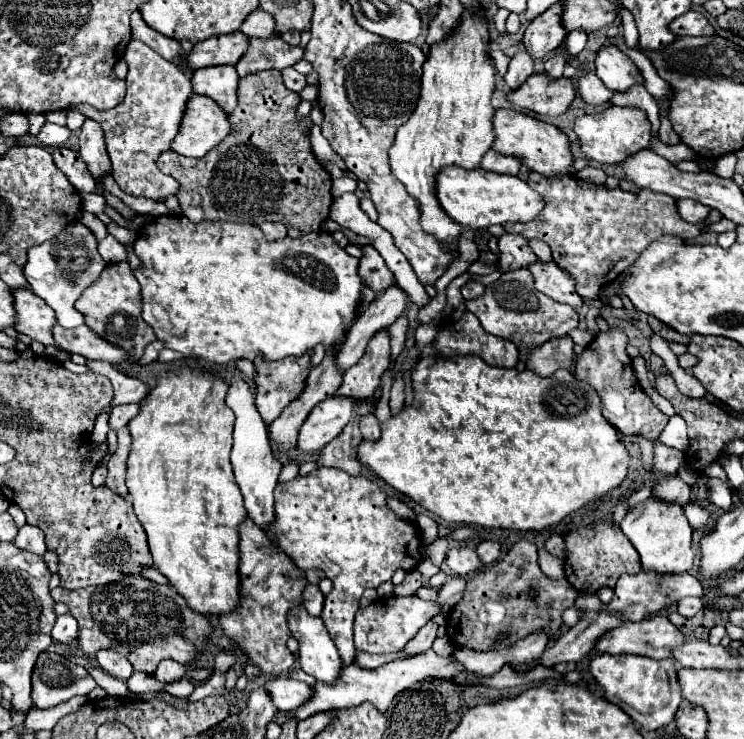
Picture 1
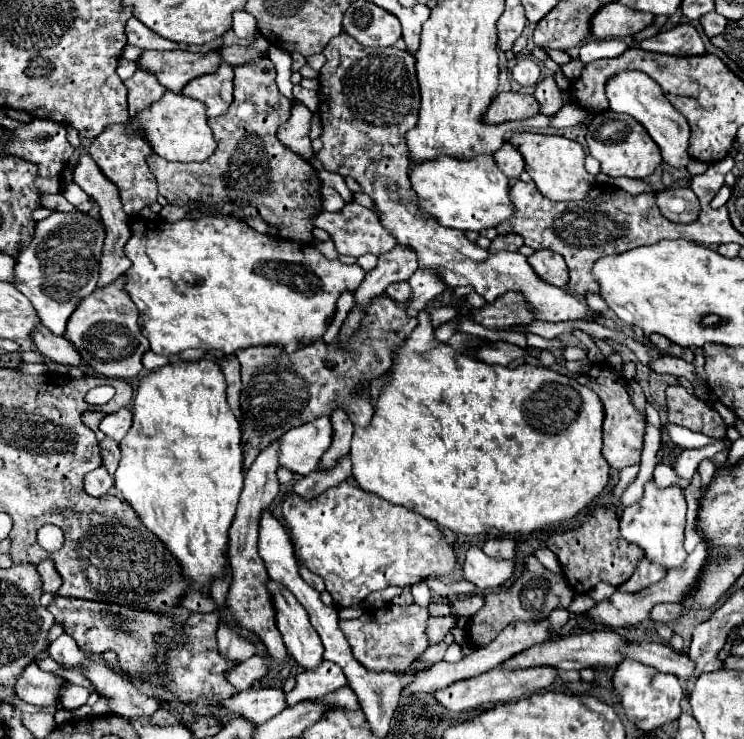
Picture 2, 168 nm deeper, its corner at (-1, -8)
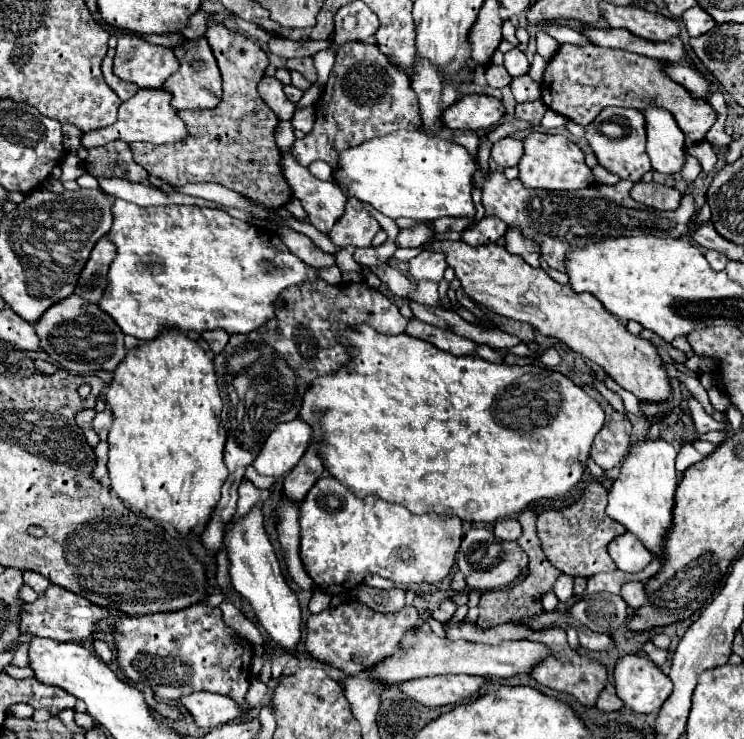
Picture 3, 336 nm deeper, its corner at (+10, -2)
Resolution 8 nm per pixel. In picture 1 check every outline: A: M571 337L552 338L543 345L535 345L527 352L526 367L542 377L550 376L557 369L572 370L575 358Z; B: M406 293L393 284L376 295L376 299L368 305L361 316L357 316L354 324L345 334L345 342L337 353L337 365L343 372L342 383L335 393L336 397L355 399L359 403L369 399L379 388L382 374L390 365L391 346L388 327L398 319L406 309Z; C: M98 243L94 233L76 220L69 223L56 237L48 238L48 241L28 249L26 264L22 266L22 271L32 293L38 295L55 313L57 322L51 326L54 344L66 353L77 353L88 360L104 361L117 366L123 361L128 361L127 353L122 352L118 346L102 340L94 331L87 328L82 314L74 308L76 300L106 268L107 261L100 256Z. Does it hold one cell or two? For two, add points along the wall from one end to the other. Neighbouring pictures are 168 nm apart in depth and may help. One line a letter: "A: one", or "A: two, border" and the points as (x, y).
A: one
B: two, border (387, 330), (384, 328), (377, 332), (367, 342), (362, 356), (343, 372)
C: two, border (56, 322), (66, 328), (84, 324)

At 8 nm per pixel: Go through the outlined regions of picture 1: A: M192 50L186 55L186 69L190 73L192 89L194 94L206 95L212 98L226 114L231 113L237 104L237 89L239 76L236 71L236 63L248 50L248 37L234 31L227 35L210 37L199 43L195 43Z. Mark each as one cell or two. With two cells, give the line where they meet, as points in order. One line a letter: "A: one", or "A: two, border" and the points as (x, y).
A: two, border (235, 65), (203, 66), (190, 73)

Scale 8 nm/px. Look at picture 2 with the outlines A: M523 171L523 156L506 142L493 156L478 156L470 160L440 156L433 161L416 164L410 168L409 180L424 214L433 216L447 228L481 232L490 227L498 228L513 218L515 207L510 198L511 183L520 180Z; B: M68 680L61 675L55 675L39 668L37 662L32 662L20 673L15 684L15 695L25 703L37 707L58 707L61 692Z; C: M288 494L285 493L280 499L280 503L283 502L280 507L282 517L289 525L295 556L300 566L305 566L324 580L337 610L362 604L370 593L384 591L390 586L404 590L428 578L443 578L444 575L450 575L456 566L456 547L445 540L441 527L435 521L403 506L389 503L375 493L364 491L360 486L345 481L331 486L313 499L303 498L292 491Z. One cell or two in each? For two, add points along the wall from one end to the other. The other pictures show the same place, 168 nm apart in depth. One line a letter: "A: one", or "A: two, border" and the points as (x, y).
A: two, border (493, 156), (494, 164), (512, 181)
B: one
C: one

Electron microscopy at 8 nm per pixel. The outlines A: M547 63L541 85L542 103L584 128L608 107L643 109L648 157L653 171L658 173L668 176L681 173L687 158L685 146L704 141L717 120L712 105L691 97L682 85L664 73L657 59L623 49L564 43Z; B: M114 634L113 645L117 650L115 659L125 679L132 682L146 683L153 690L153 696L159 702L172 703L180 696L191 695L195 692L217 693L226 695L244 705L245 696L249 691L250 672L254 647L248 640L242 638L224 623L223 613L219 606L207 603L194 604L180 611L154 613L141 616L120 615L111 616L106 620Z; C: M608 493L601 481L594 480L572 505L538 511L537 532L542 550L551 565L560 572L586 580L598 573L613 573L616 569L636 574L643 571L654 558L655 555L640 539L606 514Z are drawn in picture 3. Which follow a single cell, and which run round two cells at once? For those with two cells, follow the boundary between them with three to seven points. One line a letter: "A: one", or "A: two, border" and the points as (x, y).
A: two, border (643, 109), (649, 105), (665, 108), (684, 135), (685, 145)
B: one
C: two, border (626, 531), (616, 536), (607, 545), (607, 552), (617, 568)

